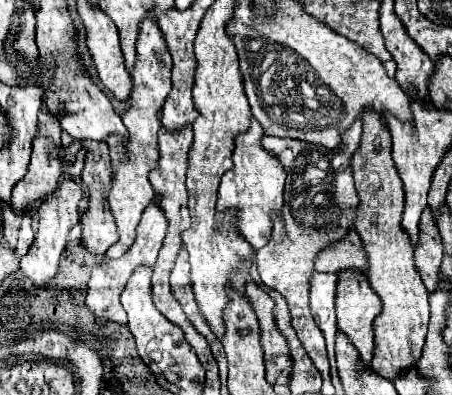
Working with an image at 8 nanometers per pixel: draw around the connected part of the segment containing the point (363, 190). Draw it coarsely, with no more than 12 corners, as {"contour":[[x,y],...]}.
{"contour":[[362,111],[356,231],[382,299],[372,367],[422,355],[428,291],[402,229],[404,189],[382,117]]}

